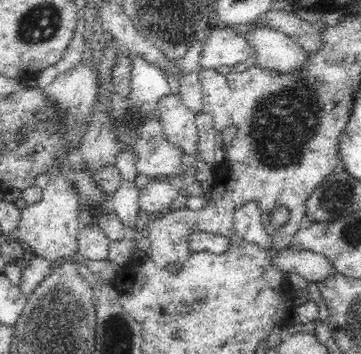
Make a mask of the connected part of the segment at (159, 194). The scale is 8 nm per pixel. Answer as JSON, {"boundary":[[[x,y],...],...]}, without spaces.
{"boundary":[[[154,179],[140,189],[140,214],[157,216],[166,213],[179,195],[179,190],[178,184],[170,179]]]}

